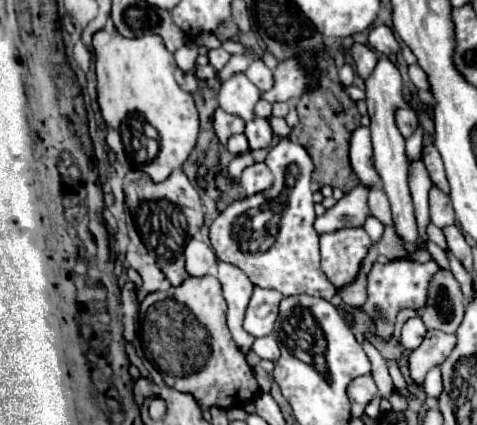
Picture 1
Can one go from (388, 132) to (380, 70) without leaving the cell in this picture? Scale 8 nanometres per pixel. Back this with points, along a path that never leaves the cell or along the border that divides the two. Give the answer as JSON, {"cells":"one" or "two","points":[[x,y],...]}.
{"cells":"one","points":[[382,111]]}

